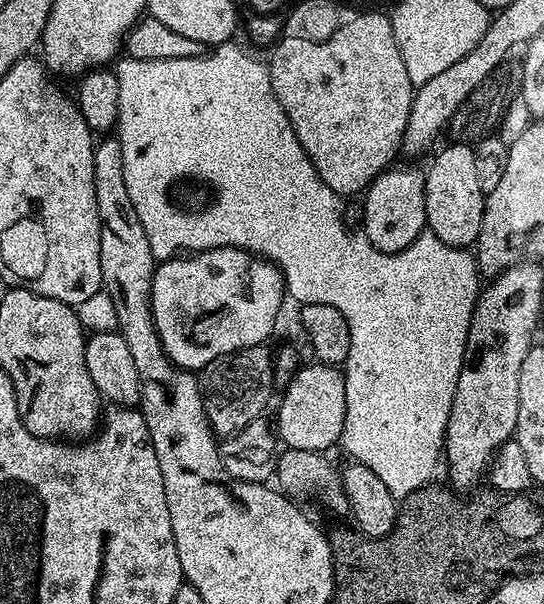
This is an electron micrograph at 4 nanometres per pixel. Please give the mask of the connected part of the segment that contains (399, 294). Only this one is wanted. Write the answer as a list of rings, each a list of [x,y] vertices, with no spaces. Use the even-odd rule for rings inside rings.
[[[235,41],[218,44],[215,51],[204,54],[197,59],[170,59],[169,61],[141,61],[130,57],[118,60],[117,74],[119,76],[119,122],[117,124],[117,138],[121,145],[121,161],[125,169],[125,189],[129,189],[129,198],[133,201],[133,209],[137,209],[137,217],[141,217],[141,225],[145,229],[145,237],[149,237],[149,249],[155,254],[156,260],[162,261],[178,256],[180,253],[194,253],[208,251],[218,247],[240,247],[243,251],[250,251],[252,255],[267,259],[278,267],[283,275],[283,286],[286,294],[296,299],[296,304],[316,303],[317,305],[333,305],[341,317],[345,317],[345,325],[349,325],[349,353],[347,362],[342,368],[345,381],[345,409],[343,410],[343,438],[344,447],[352,456],[354,462],[365,465],[381,477],[385,489],[397,501],[402,501],[414,491],[419,491],[432,482],[431,474],[435,466],[440,466],[441,456],[445,451],[447,437],[447,422],[451,420],[451,406],[457,389],[457,377],[461,373],[461,365],[467,348],[469,325],[475,312],[475,302],[479,299],[481,290],[481,272],[477,266],[477,259],[470,250],[453,245],[445,245],[441,237],[433,232],[424,230],[405,249],[400,251],[382,251],[372,245],[367,236],[362,233],[347,231],[343,224],[344,200],[317,173],[313,161],[301,149],[301,141],[291,128],[289,117],[285,109],[281,109],[281,101],[273,93],[271,73],[266,62],[254,59],[252,52],[246,46],[238,47]],[[199,179],[213,189],[215,199],[209,204],[209,209],[192,210],[188,213],[180,209],[173,202],[177,189]]]

